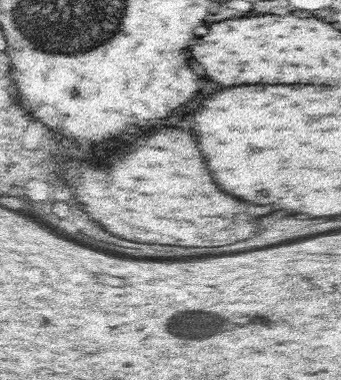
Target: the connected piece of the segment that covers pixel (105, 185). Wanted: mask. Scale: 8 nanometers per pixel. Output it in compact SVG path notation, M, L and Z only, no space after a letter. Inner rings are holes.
M163 128L151 136L139 138L135 144L111 156L107 166L91 166L65 156L57 160L60 177L71 188L74 204L81 206L93 220L99 220L113 236L133 242L151 242L163 246L227 246L237 240L247 240L257 234L257 218L247 214L251 204L223 192L215 182L201 156L197 138L179 128Z

